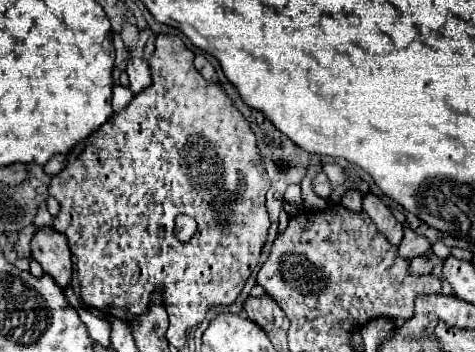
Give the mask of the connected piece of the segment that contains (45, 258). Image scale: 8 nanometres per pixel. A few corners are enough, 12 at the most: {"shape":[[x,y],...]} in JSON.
{"shape":[[40,229],[32,239],[32,259],[70,287],[72,259],[66,237]]}

